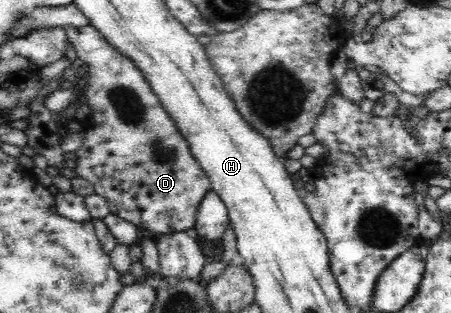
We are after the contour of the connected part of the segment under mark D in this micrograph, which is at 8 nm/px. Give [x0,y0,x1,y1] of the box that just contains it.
[64,25,212,236]

